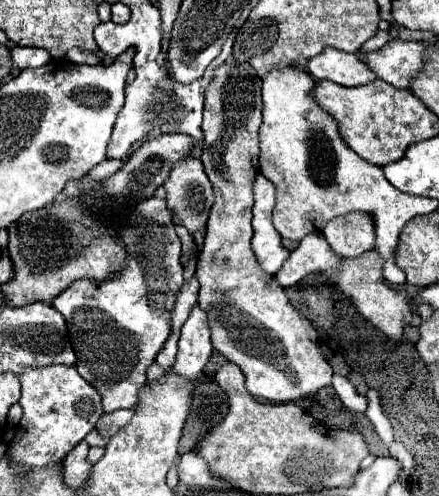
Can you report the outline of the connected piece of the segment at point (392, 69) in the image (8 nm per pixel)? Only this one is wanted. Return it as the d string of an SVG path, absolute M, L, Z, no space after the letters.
M395 40L365 56L367 66L395 88L409 88L413 74L423 66L423 44Z

